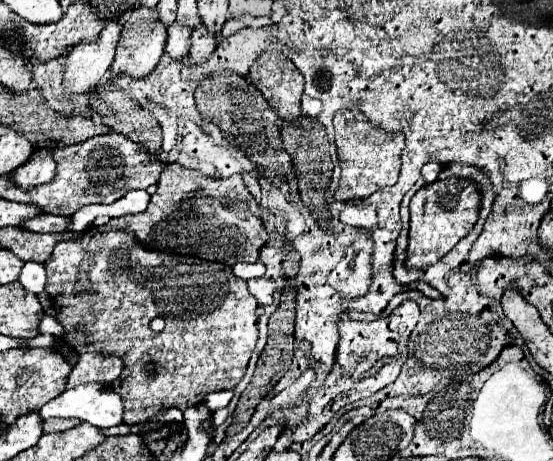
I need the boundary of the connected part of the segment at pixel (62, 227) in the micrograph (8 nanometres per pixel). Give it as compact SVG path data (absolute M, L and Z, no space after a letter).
M38 214L32 220L26 220L20 224L20 228L26 228L30 232L66 232L70 218L64 216L50 216L50 214Z

